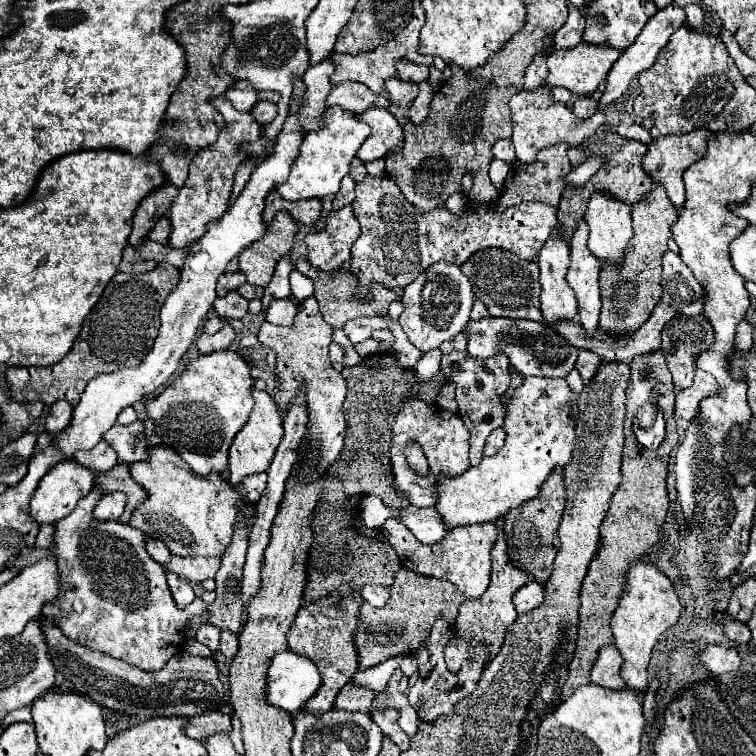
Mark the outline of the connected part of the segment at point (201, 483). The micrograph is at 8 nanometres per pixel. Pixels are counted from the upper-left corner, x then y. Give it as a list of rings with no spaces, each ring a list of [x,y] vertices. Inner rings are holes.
[[[165,445],[147,447],[147,455],[149,461],[129,465],[131,477],[147,491],[145,501],[131,513],[129,525],[163,541],[173,555],[223,555],[231,543],[237,511],[245,511],[247,517],[251,513],[245,497],[215,473],[209,477],[195,475],[191,467]]]

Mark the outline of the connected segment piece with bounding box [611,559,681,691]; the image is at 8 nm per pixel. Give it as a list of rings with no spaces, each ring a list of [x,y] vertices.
[[[637,559],[635,565],[629,567],[625,589],[619,597],[619,605],[611,617],[611,631],[615,637],[615,647],[619,649],[623,657],[621,665],[621,677],[623,681],[637,689],[643,691],[647,687],[647,665],[651,659],[651,649],[661,637],[661,633],[669,627],[673,627],[679,619],[679,597],[673,589],[671,579],[663,581],[667,577],[653,561],[647,559]]]

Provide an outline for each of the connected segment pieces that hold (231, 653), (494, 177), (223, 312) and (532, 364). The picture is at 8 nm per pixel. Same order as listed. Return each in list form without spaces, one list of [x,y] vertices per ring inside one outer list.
[[[223,629],[223,631],[221,631],[219,651],[221,651],[227,659],[233,659],[233,657],[237,655],[237,649],[239,649],[239,645],[237,645],[237,635],[231,633],[229,629]]]
[[[495,159],[495,161],[491,163],[489,177],[491,177],[491,181],[497,185],[497,189],[499,189],[499,185],[503,185],[507,173],[509,173],[509,163],[505,163],[505,161],[501,161],[501,159]]]
[[[229,291],[227,297],[223,299],[217,299],[213,303],[213,309],[219,313],[219,317],[223,319],[243,319],[247,315],[247,305],[249,301],[243,299],[237,291]]]
[[[485,317],[479,321],[469,321],[463,327],[463,335],[467,337],[467,353],[471,357],[485,361],[487,357],[493,357],[495,351],[501,351],[521,377],[565,377],[573,369],[577,359],[577,349],[573,345],[569,345],[563,337],[559,337],[559,333],[537,321]]]

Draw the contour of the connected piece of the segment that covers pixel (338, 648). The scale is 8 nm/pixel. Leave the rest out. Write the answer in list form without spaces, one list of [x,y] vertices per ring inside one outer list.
[[[343,585],[335,593],[315,601],[313,605],[301,607],[291,629],[289,629],[289,633],[287,633],[289,649],[295,651],[297,655],[311,659],[317,665],[317,669],[323,677],[319,693],[315,693],[315,697],[311,697],[303,705],[303,709],[307,713],[327,713],[327,711],[331,711],[339,689],[357,671],[357,659],[355,659],[355,647],[351,645],[351,635],[357,627],[357,615],[359,615],[361,601],[363,599],[361,599],[357,589],[351,589],[351,585]]]

